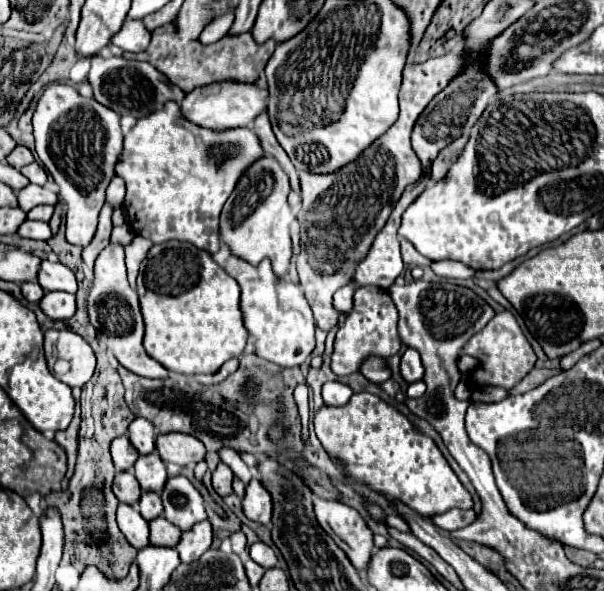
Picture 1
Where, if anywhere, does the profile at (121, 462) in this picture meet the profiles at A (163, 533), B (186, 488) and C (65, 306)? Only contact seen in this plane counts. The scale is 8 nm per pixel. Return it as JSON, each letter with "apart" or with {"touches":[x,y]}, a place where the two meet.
{"A":"apart","B":"apart","C":"apart"}

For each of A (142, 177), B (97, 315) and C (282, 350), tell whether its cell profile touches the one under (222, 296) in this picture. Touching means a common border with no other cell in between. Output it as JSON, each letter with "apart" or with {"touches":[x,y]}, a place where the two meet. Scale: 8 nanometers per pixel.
{"A":{"touches":[184,241]},"B":{"touches":[144,333]},"C":{"touches":[240,296]}}

